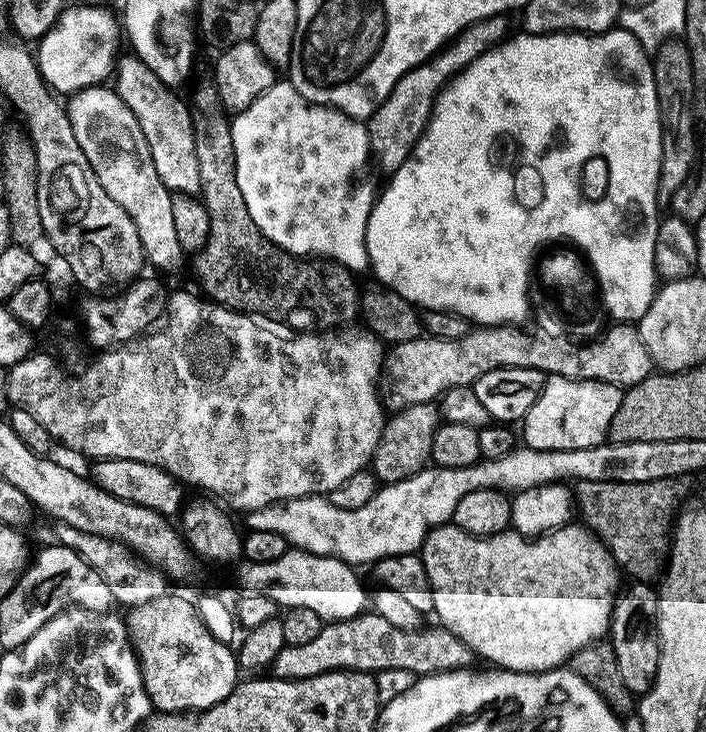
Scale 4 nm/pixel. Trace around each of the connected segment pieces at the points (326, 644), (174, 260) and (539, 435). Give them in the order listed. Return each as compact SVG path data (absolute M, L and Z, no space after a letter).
M365 610L359 616L346 618L345 620L333 620L325 623L322 630L310 642L302 646L290 646L284 648L274 657L270 665L271 675L277 680L301 680L302 678L314 678L318 674L349 670L356 672L387 672L389 668L394 670L406 670L417 677L431 676L433 672L454 672L469 667L468 663L474 660L472 649L452 633L449 628L435 626L436 628L423 629L419 632L407 632L398 630L398 626L390 626L386 618L382 618L375 610Z
M91 86L71 93L66 100L66 111L70 126L74 126L74 138L78 138L82 154L86 154L94 174L98 174L102 190L106 190L134 222L147 263L156 268L178 267L186 254L174 235L174 218L170 211L173 193L158 178L158 170L154 170L154 158L150 156L142 130L136 126L134 114L108 86Z
M548 376L544 381L544 393L524 415L523 443L534 450L582 450L605 443L610 418L614 418L623 397L624 392L616 384Z

